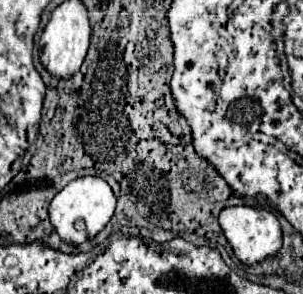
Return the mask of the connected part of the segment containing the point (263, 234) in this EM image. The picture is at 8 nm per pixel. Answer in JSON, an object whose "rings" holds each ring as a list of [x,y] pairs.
{"rings":[[[227,207],[219,213],[219,225],[233,247],[235,257],[245,265],[265,263],[267,259],[275,257],[281,249],[281,227],[277,217],[267,209],[255,209],[255,207]]]}

